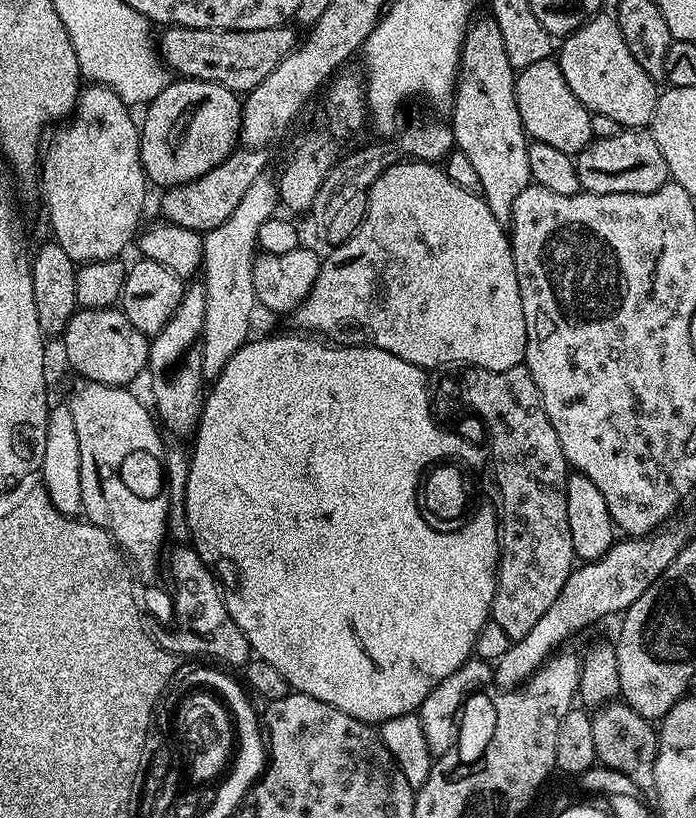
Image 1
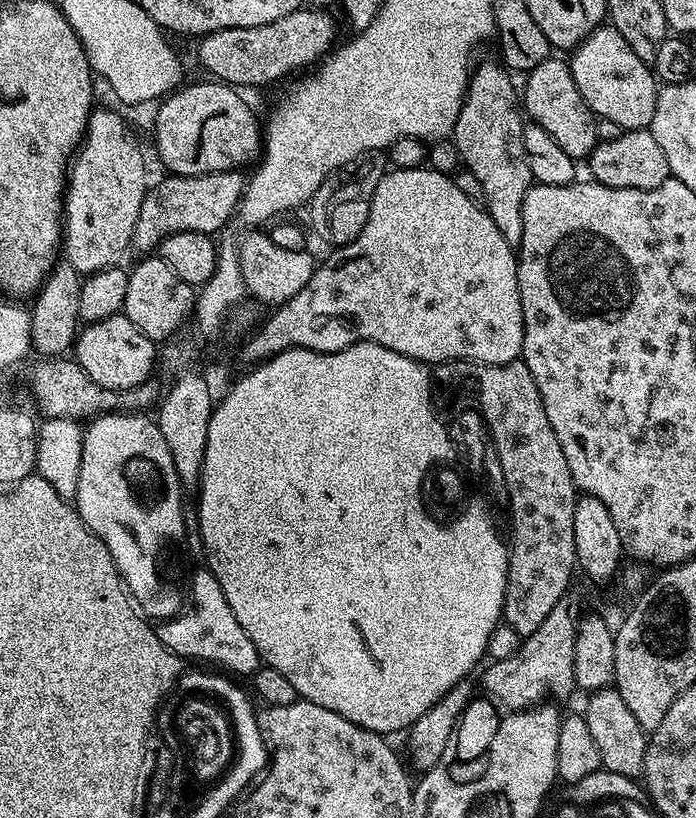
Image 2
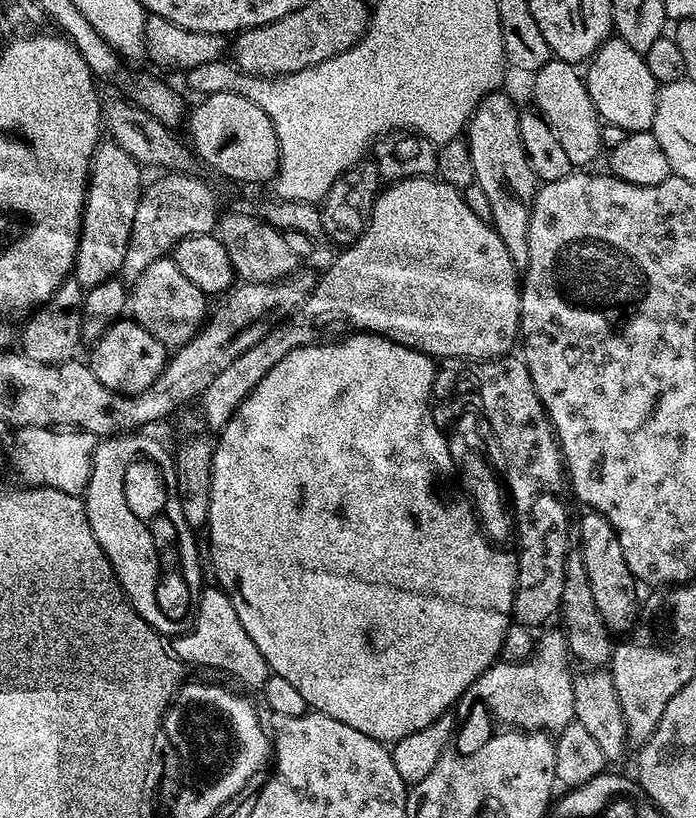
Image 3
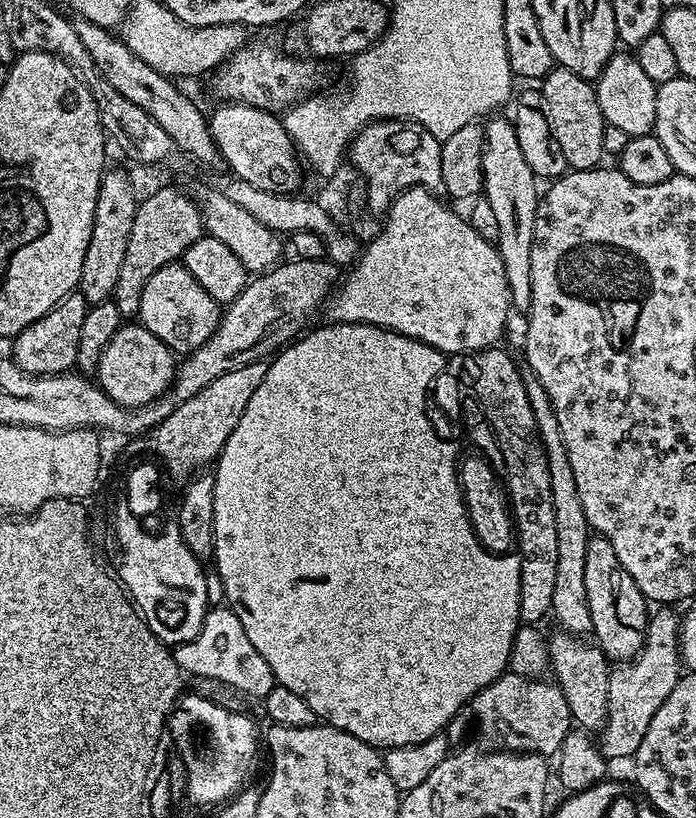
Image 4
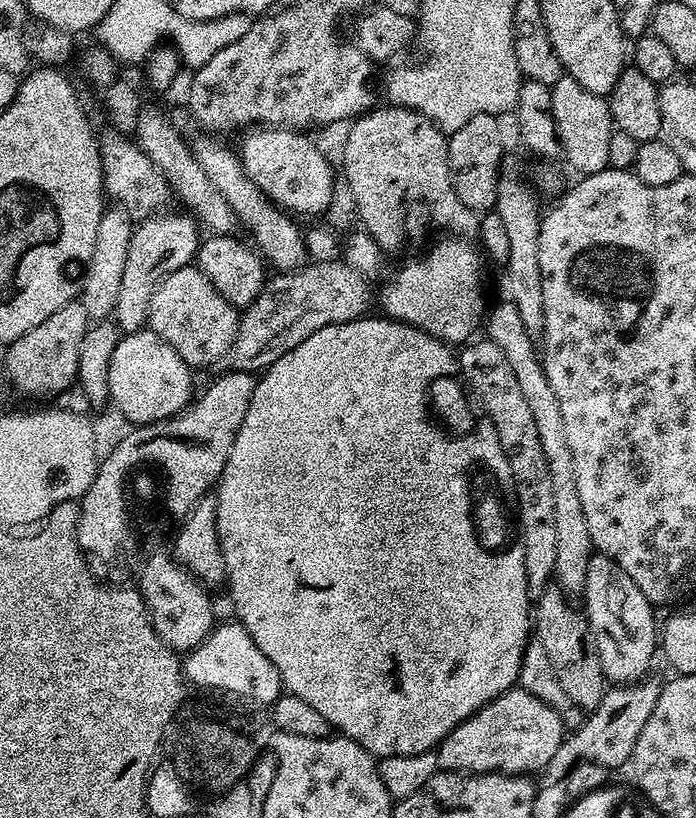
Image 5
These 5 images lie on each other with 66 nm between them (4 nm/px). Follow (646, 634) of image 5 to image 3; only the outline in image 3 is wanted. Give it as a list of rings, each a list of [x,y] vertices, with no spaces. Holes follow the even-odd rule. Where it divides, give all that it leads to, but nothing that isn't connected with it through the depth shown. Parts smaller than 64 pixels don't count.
[[[588,510],[583,514],[585,516],[580,520],[578,551],[582,554],[582,562],[586,566],[586,578],[590,578],[590,591],[594,593],[598,614],[602,614],[606,626],[613,633],[627,633],[638,616],[638,596],[636,600],[638,581],[630,574],[626,558],[622,558],[622,546],[618,542],[614,526],[610,526],[610,522],[606,522],[606,518],[597,512]]]

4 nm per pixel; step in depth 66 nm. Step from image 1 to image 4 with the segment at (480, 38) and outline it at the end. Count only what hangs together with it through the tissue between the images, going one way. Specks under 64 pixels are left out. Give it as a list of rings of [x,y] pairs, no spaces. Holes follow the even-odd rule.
[[[496,114],[483,127],[484,153],[481,164],[484,171],[484,186],[482,196],[490,202],[498,221],[498,238],[494,243],[496,249],[500,251],[502,266],[506,269],[506,282],[510,290],[513,309],[517,313],[520,311],[520,314],[524,314],[532,304],[530,256],[534,246],[536,211],[541,197],[541,193],[536,192],[538,178],[532,173],[530,166],[526,166],[526,158],[522,158],[522,146],[518,146],[518,136],[515,134],[515,126],[511,119],[503,120],[500,114]]]

